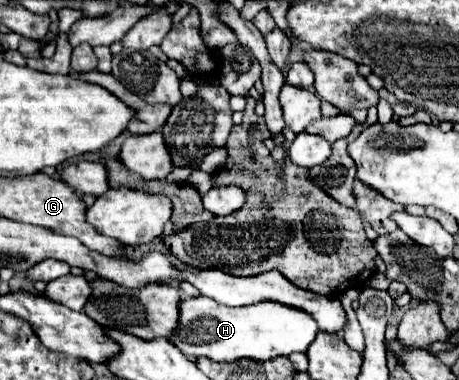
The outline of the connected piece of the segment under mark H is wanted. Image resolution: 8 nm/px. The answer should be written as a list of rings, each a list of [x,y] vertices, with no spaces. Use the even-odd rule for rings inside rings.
[[[194,297],[188,299],[182,309],[180,309],[180,323],[178,329],[174,331],[174,337],[170,339],[170,343],[174,343],[188,359],[194,357],[210,357],[214,361],[240,361],[240,359],[252,359],[252,361],[270,361],[274,357],[280,355],[290,355],[294,351],[304,353],[308,349],[308,345],[314,341],[316,333],[318,333],[318,325],[312,319],[312,315],[308,315],[302,309],[278,303],[278,301],[260,301],[260,303],[252,303],[246,307],[226,307],[226,305],[218,305],[214,299],[210,297]]]

